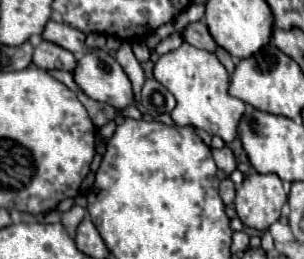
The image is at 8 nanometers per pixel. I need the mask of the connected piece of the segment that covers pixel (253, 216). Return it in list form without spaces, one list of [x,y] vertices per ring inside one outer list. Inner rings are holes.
[[[252,173],[236,191],[234,207],[238,219],[256,231],[266,231],[280,219],[280,211],[288,199],[278,175]]]

